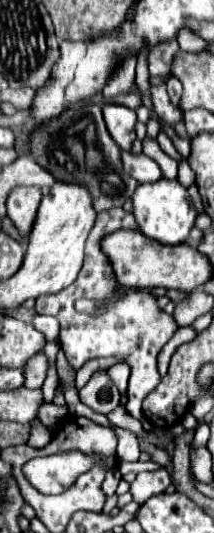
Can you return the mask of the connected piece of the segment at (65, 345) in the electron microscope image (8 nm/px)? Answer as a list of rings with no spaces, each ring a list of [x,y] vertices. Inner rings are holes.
[[[110,209],[98,213],[96,223],[86,241],[86,261],[82,271],[78,273],[76,283],[62,289],[54,295],[42,295],[36,299],[36,313],[46,313],[58,319],[60,323],[60,347],[74,369],[82,367],[92,357],[120,357],[126,365],[130,365],[130,381],[128,381],[128,403],[126,409],[132,417],[136,417],[146,431],[152,424],[144,417],[142,401],[160,382],[161,376],[157,369],[158,351],[164,343],[176,333],[178,325],[172,315],[162,313],[156,301],[156,295],[146,289],[136,289],[128,293],[120,293],[118,281],[114,279],[114,271],[110,269],[110,259],[100,247],[104,235],[114,233],[118,229],[138,229],[138,223],[132,213],[124,209]],[[78,299],[92,299],[96,303],[96,315],[86,315],[76,311],[74,303]]]

